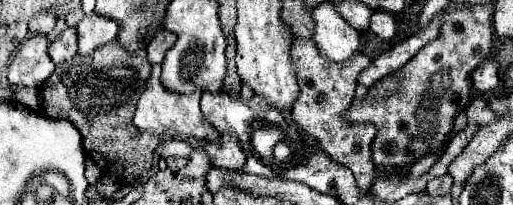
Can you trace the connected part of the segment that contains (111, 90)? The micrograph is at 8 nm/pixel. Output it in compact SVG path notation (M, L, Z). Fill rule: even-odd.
M114 39L110 41L110 45L104 45L104 49L98 49L94 57L88 57L88 59L72 57L68 61L58 63L54 73L42 85L42 99L44 99L42 107L46 117L66 119L80 131L84 151L100 167L102 177L120 179L116 181L120 185L140 183L154 165L154 149L158 145L158 137L154 137L152 133L142 133L140 129L134 129L134 123L132 123L138 99L144 93L148 79L150 79L150 63L146 59L146 43L142 45L142 49L138 49L138 53L130 53L122 49L122 45L118 45L118 41Z

